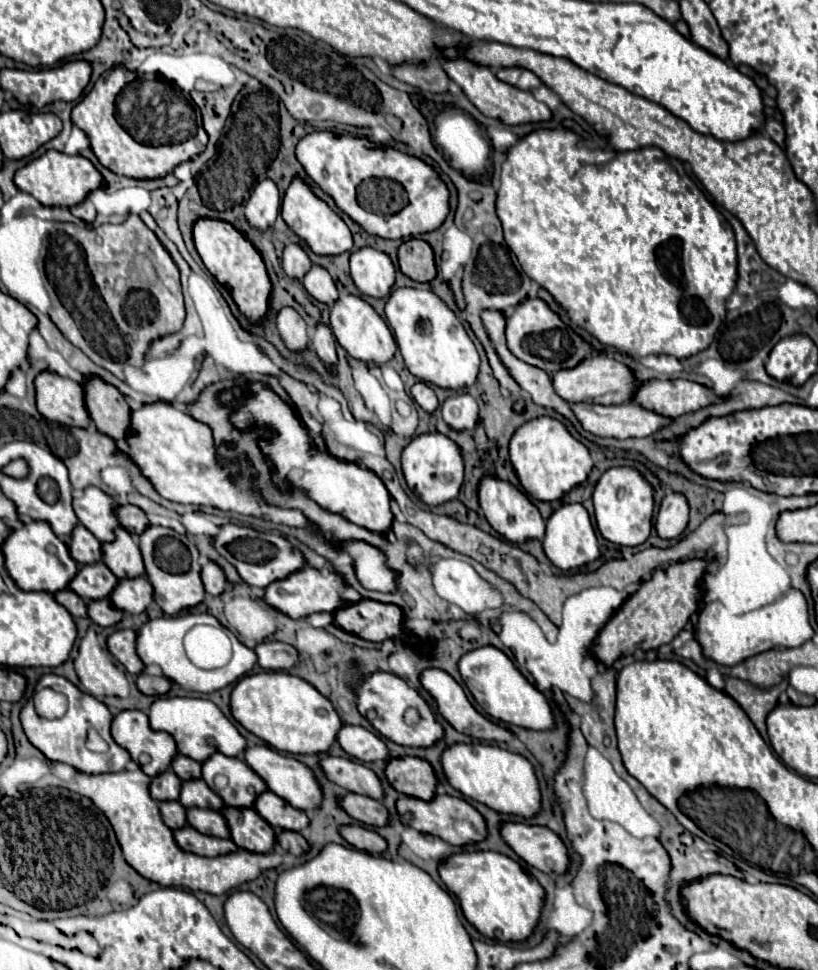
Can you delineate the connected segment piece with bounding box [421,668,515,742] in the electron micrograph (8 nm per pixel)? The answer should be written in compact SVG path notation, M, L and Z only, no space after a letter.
M437 668L425 670L425 672L421 674L421 682L423 682L425 690L437 700L437 708L439 708L439 712L443 714L443 718L445 718L457 732L467 734L467 736L473 736L473 738L479 738L479 740L495 740L495 742L509 742L509 740L515 738L515 734L513 734L511 730L503 728L503 726L499 726L497 722L489 720L487 716L479 714L479 712L471 706L471 702L469 702L469 698L465 696L463 688L461 688L447 672L437 670Z

